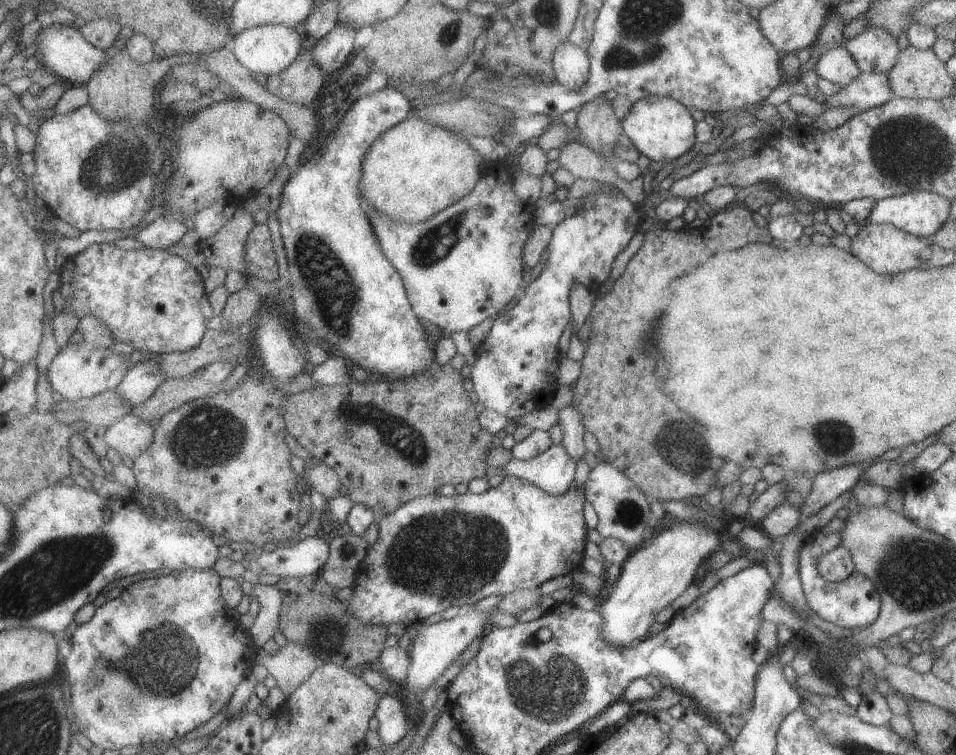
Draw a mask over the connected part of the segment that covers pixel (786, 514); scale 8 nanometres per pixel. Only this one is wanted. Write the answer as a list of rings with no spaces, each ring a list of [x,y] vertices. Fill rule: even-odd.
[[[782,503],[762,521],[758,522],[758,528],[776,540],[792,533],[800,522],[802,522],[801,513],[795,503]]]

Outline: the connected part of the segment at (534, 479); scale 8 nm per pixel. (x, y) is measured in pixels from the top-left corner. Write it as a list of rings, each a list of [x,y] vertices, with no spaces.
[[[561,444],[528,461],[512,460],[504,470],[506,474],[544,488],[550,495],[561,496],[572,489],[577,480],[578,468],[579,462]]]

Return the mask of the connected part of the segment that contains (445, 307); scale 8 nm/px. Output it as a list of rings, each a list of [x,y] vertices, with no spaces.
[[[498,170],[486,174],[472,195],[440,212],[436,218],[416,225],[397,222],[377,209],[369,208],[367,203],[366,206],[386,255],[404,276],[416,313],[430,327],[452,334],[469,333],[484,320],[498,318],[512,300],[520,297],[528,272],[525,251],[535,233],[536,214],[534,206],[520,197],[512,180],[500,180]]]

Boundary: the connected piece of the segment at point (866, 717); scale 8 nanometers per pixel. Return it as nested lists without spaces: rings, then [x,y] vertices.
[[[872,676],[864,678],[859,687],[864,696],[857,707],[856,716],[864,723],[886,727],[889,726],[893,713],[888,707],[885,696],[875,690],[876,684],[876,679],[872,680]]]

